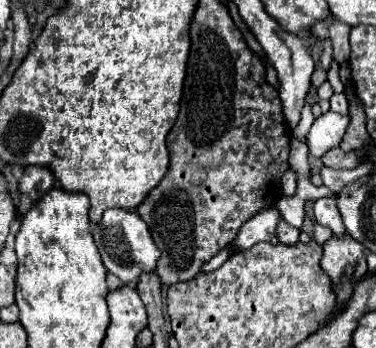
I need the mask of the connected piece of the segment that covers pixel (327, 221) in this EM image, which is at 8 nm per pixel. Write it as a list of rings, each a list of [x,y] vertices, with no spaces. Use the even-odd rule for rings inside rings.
[[[331,197],[317,199],[313,211],[315,211],[315,219],[317,219],[321,225],[327,225],[327,227],[333,231],[333,235],[343,235],[343,233],[345,233],[345,227],[343,227],[341,215],[339,215],[339,211],[337,211],[335,199],[331,199]]]

